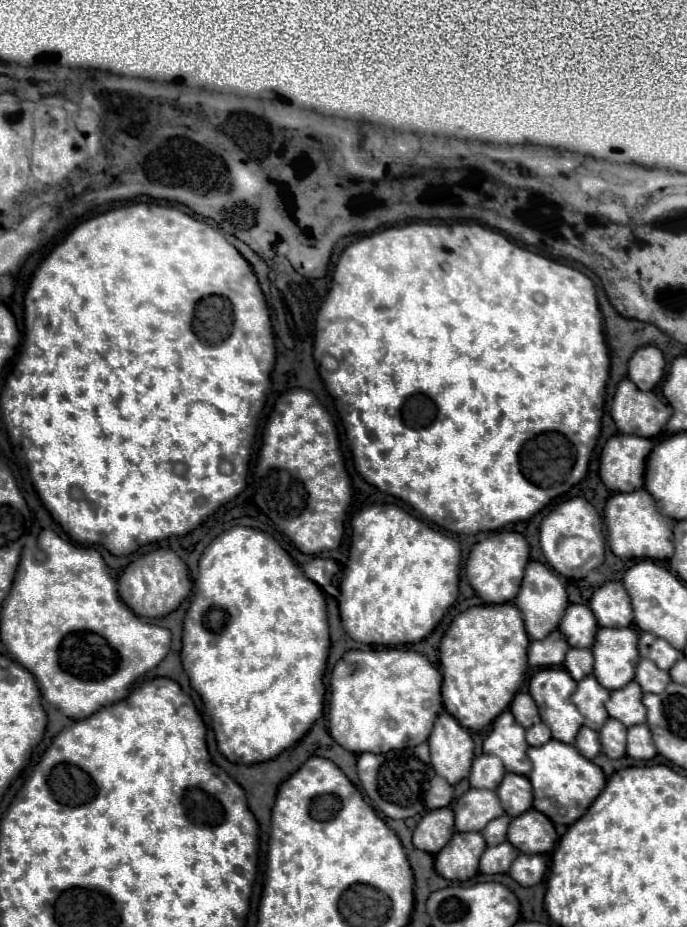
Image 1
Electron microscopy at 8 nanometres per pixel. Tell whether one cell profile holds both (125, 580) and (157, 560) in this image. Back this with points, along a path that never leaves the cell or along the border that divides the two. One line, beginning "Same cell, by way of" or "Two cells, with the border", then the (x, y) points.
Same cell, by way of (136, 565)

